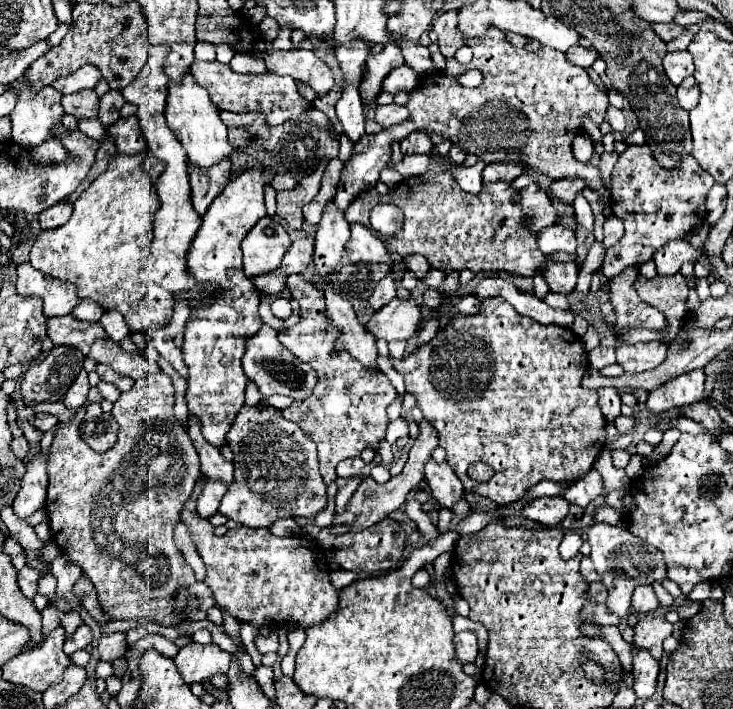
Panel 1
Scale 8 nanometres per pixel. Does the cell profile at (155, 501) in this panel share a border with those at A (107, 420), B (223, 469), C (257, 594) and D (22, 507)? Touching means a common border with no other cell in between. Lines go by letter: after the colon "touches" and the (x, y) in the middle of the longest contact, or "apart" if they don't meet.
A: touches (85, 440)
B: touches (197, 453)
C: touches (187, 498)
D: touches (48, 479)

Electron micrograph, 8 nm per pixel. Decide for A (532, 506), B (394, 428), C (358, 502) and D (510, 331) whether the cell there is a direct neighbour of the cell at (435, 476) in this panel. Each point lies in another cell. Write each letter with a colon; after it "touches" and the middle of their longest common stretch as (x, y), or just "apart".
A: apart
B: apart
C: touches (424, 467)
D: touches (456, 474)

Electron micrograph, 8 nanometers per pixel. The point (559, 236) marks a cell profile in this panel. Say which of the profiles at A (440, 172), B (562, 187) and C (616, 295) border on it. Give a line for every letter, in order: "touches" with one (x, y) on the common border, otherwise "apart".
A: touches (539, 246)
B: apart
C: apart

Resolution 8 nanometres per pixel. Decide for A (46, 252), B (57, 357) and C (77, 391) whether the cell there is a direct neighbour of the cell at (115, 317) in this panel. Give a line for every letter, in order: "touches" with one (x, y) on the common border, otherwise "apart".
A: touches (121, 315)
B: apart
C: apart

